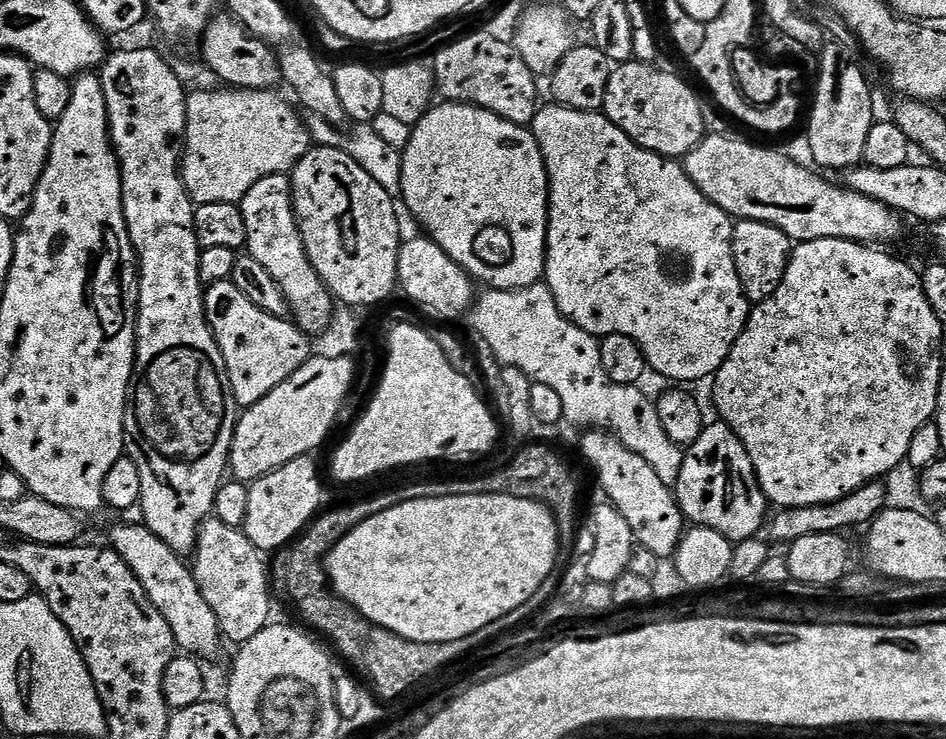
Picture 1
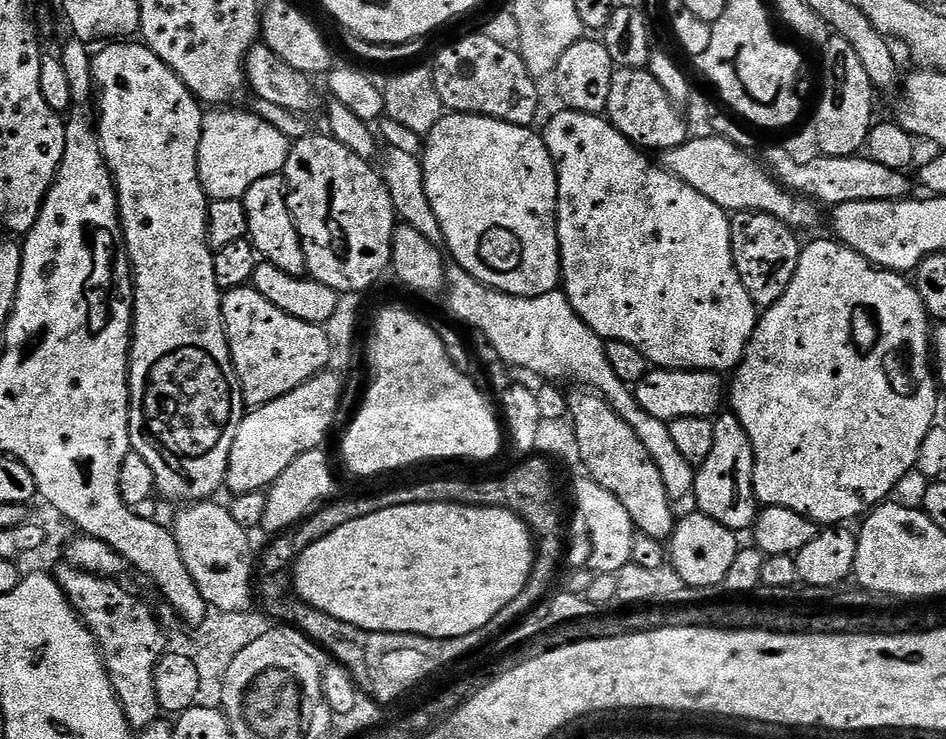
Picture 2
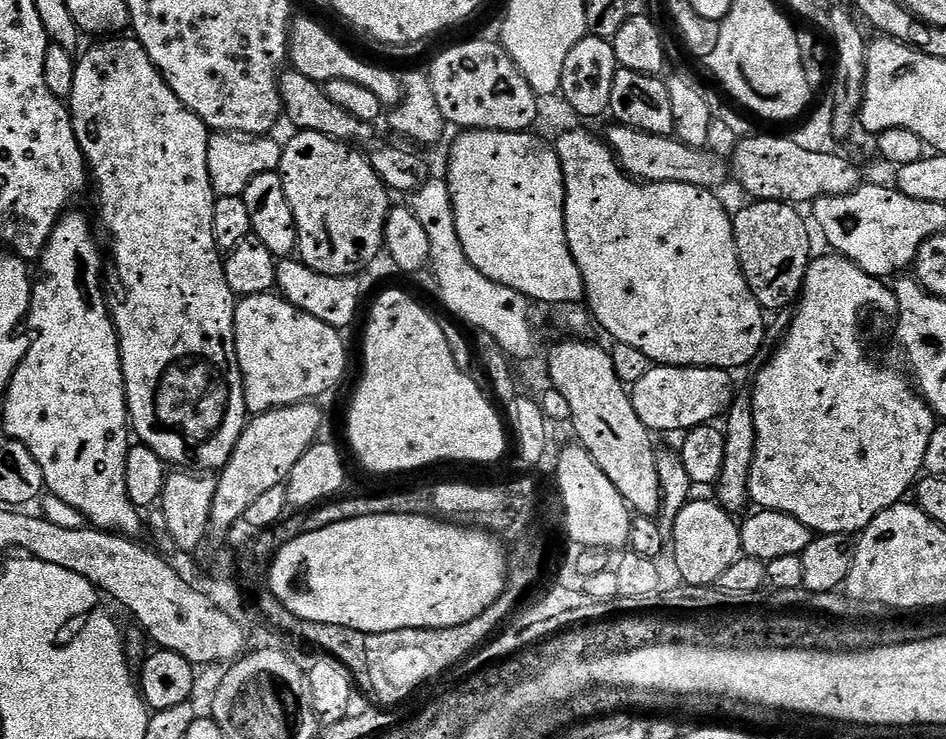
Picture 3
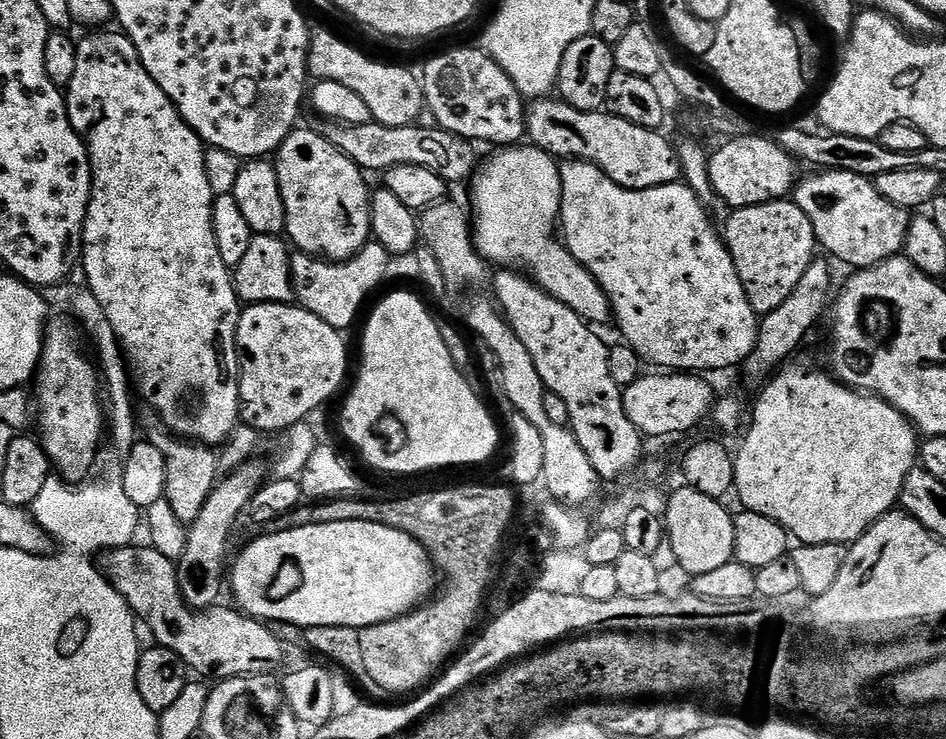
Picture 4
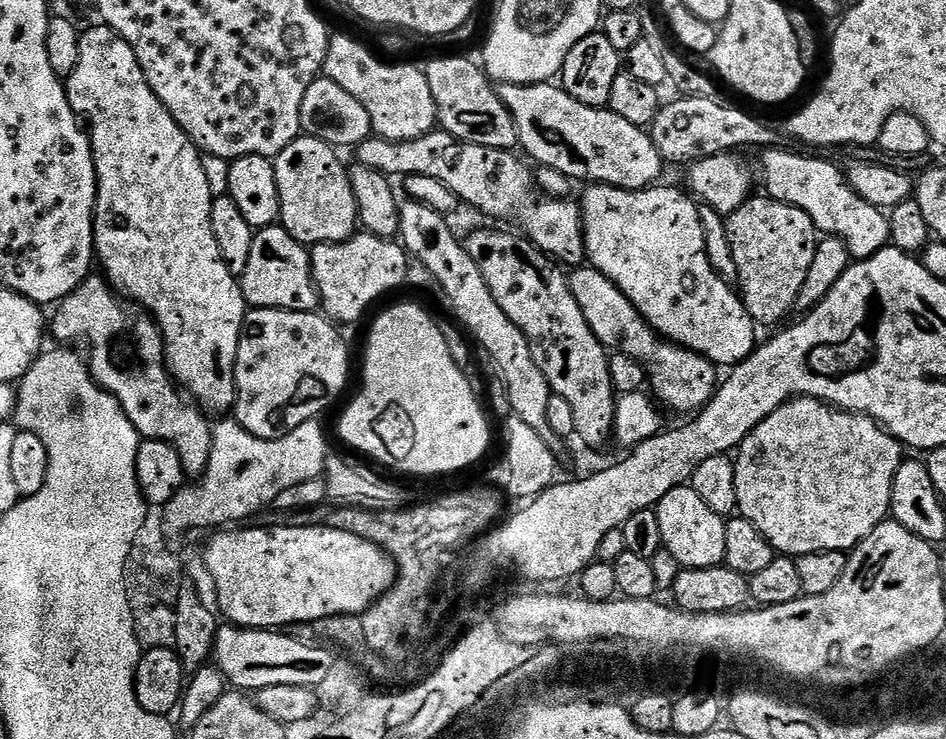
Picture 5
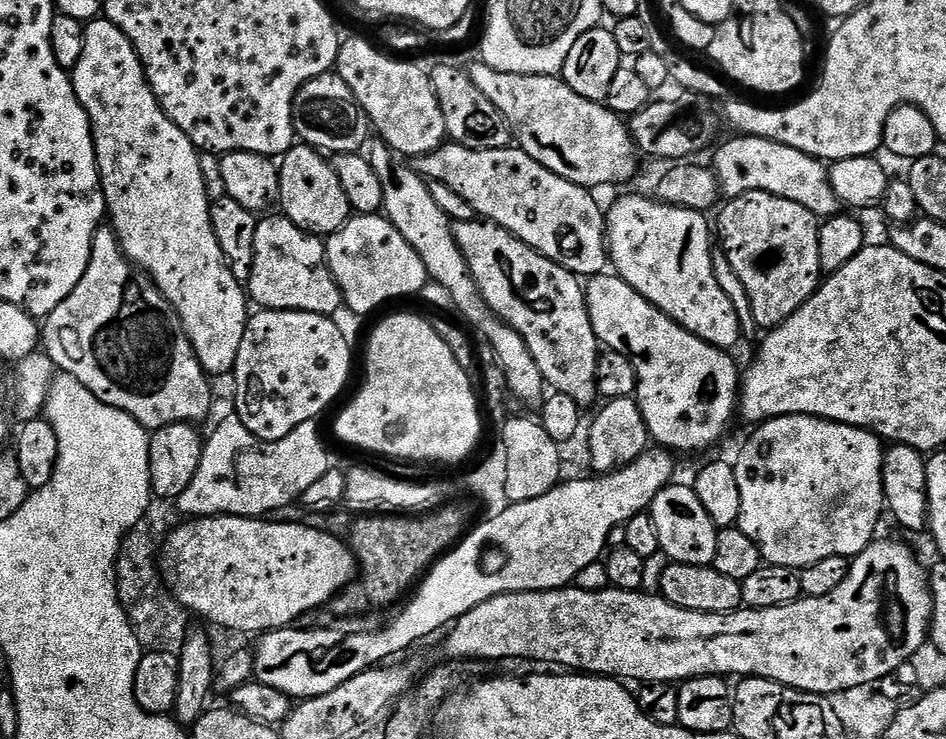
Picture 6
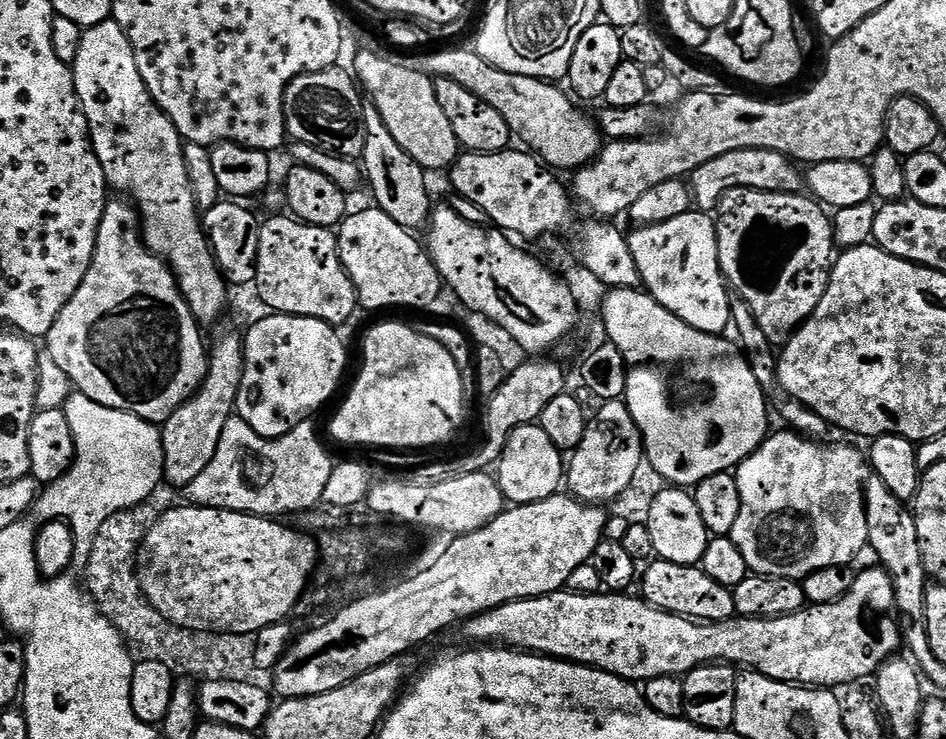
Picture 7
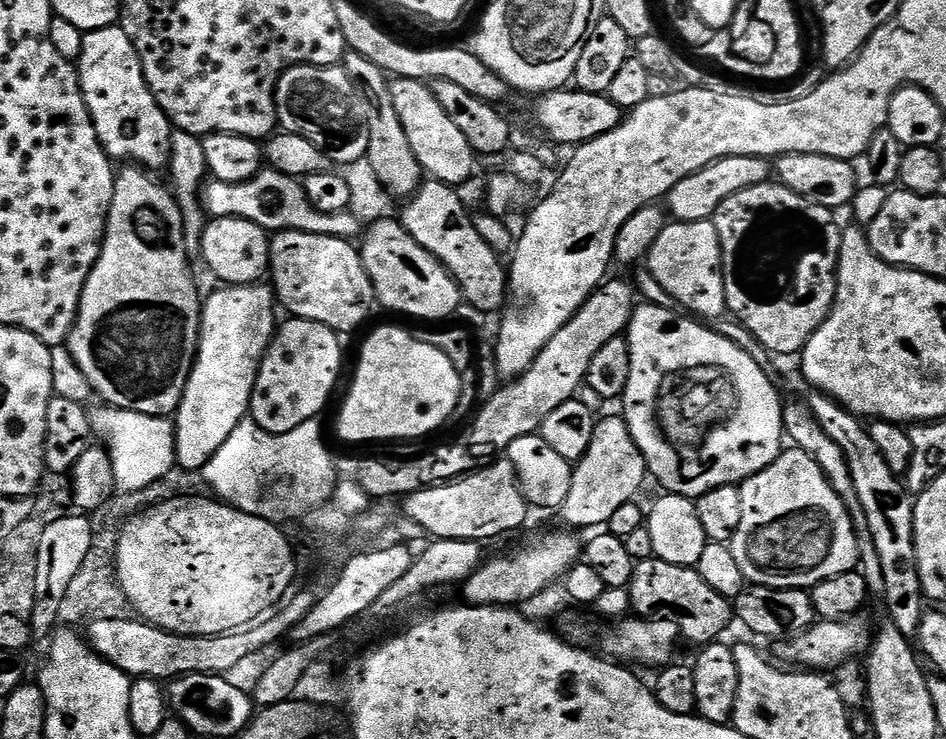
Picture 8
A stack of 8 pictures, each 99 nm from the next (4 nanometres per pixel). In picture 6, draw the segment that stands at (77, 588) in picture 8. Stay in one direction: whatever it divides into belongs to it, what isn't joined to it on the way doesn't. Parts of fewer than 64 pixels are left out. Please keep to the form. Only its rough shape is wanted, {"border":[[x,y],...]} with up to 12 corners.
{"border":[[154,498],[128,531],[116,589],[141,647],[183,643],[190,614],[158,567],[179,527],[175,501]]}

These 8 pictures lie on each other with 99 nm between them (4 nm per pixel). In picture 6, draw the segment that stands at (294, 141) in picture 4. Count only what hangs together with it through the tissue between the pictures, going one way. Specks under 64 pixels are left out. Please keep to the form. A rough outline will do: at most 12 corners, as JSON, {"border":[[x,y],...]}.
{"border":[[297,143],[284,153],[278,208],[327,238],[350,219],[331,163]]}

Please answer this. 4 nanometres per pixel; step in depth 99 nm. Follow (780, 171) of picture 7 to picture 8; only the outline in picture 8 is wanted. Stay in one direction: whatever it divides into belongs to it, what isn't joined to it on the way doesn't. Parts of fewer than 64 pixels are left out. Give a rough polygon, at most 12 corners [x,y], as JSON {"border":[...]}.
{"border":[[727,156],[678,182],[666,212],[712,220],[726,198],[767,184],[763,156]]}

